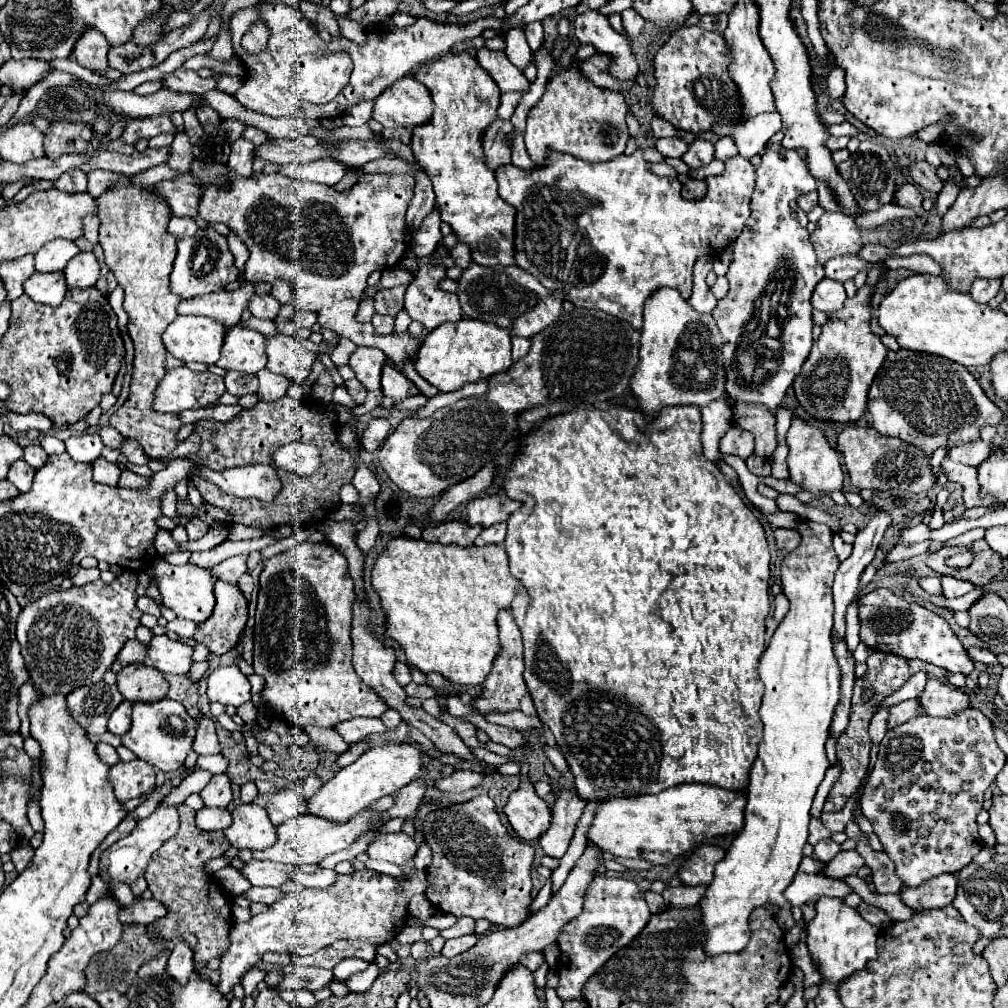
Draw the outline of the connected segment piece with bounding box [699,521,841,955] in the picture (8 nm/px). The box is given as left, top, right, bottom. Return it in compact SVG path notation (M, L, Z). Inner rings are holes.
M801 521L797 531L801 533L801 545L791 551L783 559L781 567L781 585L783 593L791 601L791 609L787 617L775 629L769 647L765 649L759 661L759 677L769 689L763 695L763 703L759 709L759 717L763 721L763 739L759 743L757 759L749 771L749 787L747 787L747 807L745 807L745 825L743 831L733 839L725 859L715 867L715 879L707 887L705 897L701 899L703 909L703 925L707 929L705 951L709 955L733 953L745 949L749 941L749 913L755 907L765 903L775 903L783 909L791 909L787 899L781 895L791 883L797 867L803 859L803 845L807 843L807 827L809 827L809 811L813 797L817 793L819 783L829 767L825 757L825 741L829 737L829 725L833 721L833 711L839 703L839 667L833 655L833 597L831 585L835 571L839 567L839 559L833 551L831 539L833 531L827 525Z

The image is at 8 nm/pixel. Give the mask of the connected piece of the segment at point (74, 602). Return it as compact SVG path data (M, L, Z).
M125 571L113 583L105 583L101 579L87 583L83 587L71 587L67 591L59 589L43 595L41 599L25 605L17 617L17 641L21 643L21 655L25 659L25 667L33 685L43 695L69 695L71 691L99 683L103 675L111 669L117 659L121 647L135 637L135 629L141 625L141 611L137 609L137 575Z

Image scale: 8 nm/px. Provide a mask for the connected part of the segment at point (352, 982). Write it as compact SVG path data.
M371 963L365 971L352 975L343 983L349 987L350 992L364 992L369 989L379 974L380 970L377 965Z

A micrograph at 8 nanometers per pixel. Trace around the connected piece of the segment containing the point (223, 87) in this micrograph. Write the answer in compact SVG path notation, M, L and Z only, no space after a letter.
M215 73L213 75L217 79L217 89L229 95L235 95L237 89L243 85L243 77L235 77L235 75L227 75L227 73Z

